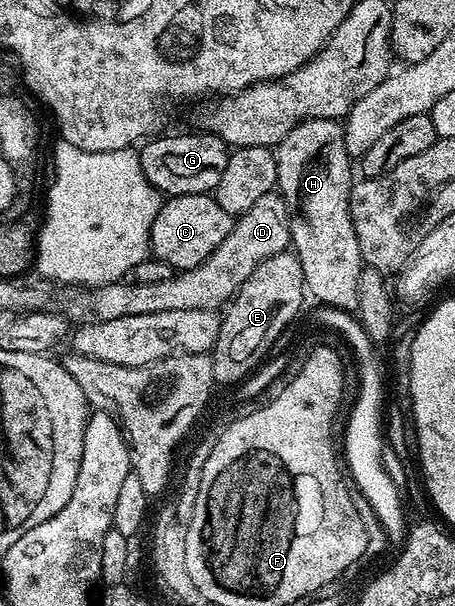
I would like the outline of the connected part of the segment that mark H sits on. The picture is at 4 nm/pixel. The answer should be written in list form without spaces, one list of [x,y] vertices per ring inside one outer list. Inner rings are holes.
[[[308,118],[306,122],[298,122],[289,132],[289,136],[285,136],[285,140],[279,142],[275,150],[277,190],[287,201],[287,208],[290,211],[291,246],[301,264],[306,293],[310,297],[312,294],[317,300],[316,303],[324,307],[355,312],[359,309],[357,288],[365,263],[351,219],[353,159],[345,148],[343,128],[344,123],[333,118]]]

